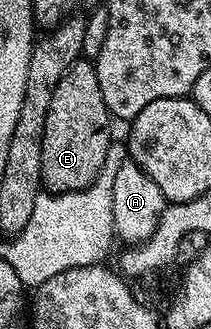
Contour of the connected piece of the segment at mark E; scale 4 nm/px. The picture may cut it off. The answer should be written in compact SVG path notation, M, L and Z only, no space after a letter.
M80 59L61 75L61 83L49 99L49 115L45 115L45 131L41 143L41 175L43 189L48 193L76 193L88 189L99 177L102 169L108 167L107 153L113 146L111 140L111 112L105 107L105 95L101 95L101 83L97 83L94 60Z

